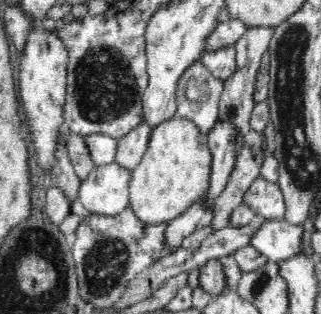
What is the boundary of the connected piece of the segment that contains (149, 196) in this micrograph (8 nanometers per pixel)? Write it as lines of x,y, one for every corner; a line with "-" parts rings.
186,116
164,120
152,129
148,149
131,171
129,205
144,223
172,221
208,191
211,167
207,133

